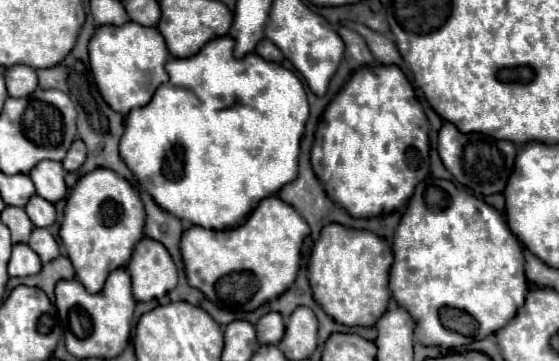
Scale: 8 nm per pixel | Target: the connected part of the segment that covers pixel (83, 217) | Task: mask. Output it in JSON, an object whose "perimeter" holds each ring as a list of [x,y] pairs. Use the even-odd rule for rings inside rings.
{"perimeter":[[[97,167],[75,183],[67,199],[59,237],[69,253],[67,257],[75,267],[77,279],[81,279],[89,293],[101,291],[105,275],[129,261],[135,243],[143,237],[143,225],[145,211],[139,193],[115,171]]]}

